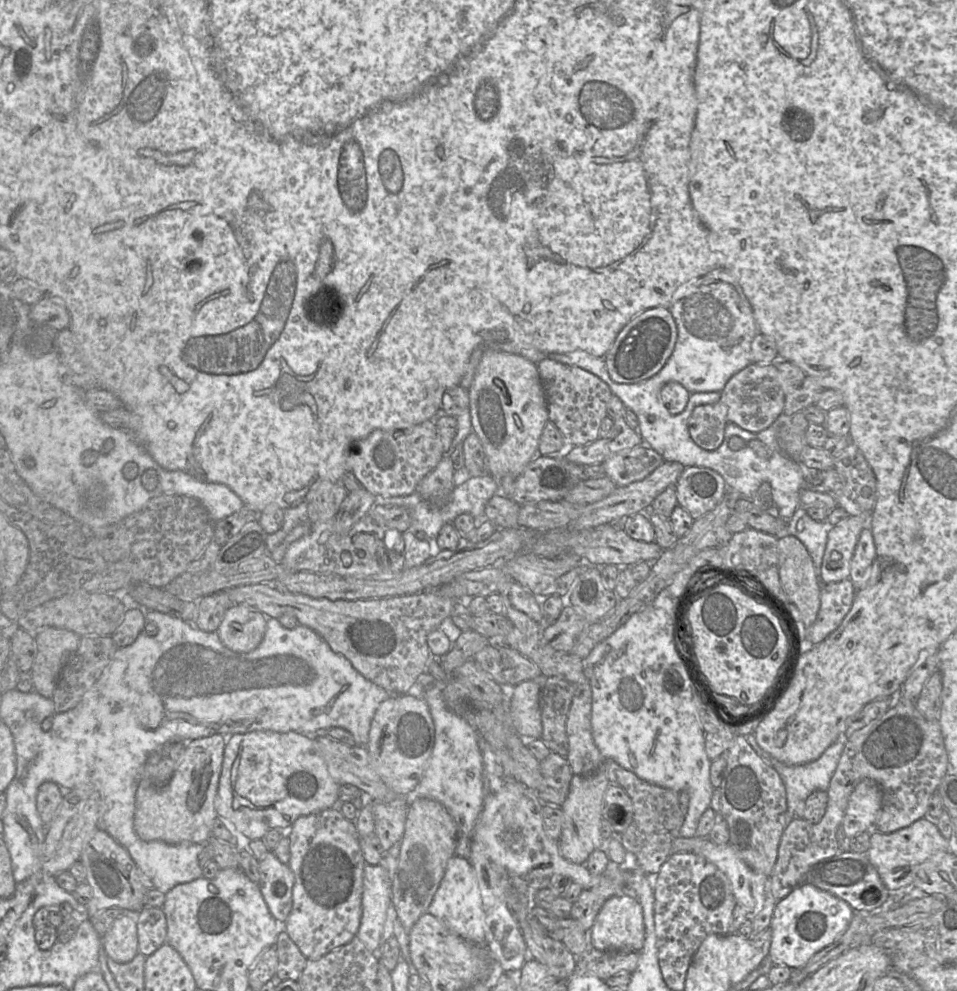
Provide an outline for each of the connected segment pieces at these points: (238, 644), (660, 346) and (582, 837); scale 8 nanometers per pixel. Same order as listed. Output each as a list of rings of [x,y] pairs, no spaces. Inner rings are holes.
[[[232,604],[226,611],[217,634],[228,649],[236,653],[248,653],[262,642],[267,617],[256,608],[244,604]]]
[[[657,306],[638,314],[620,330],[604,356],[611,379],[617,383],[634,384],[656,375],[672,355],[677,336],[676,322],[667,307]]]
[[[600,768],[589,775],[573,775],[570,790],[562,805],[563,828],[559,839],[561,855],[576,864],[585,864],[589,855],[602,847],[604,839],[600,833],[603,800],[610,781]]]

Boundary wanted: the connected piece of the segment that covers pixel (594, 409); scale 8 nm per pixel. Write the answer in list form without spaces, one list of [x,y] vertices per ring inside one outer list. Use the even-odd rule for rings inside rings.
[[[544,359],[537,367],[546,395],[549,420],[560,430],[566,443],[581,446],[597,440],[601,423],[608,416],[608,402],[613,395],[609,386],[598,376],[577,366]]]

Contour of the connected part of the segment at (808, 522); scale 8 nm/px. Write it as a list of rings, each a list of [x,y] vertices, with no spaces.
[[[803,515],[802,521],[799,521],[796,525],[796,537],[809,552],[813,560],[815,573],[820,582],[823,581],[821,577],[821,565],[827,544],[827,537],[833,525],[827,521],[817,522],[808,515]]]

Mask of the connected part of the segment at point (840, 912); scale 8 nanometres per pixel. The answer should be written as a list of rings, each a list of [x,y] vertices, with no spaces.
[[[805,882],[777,902],[769,926],[772,941],[768,956],[776,965],[799,968],[816,952],[832,944],[847,928],[854,914],[843,899]]]

